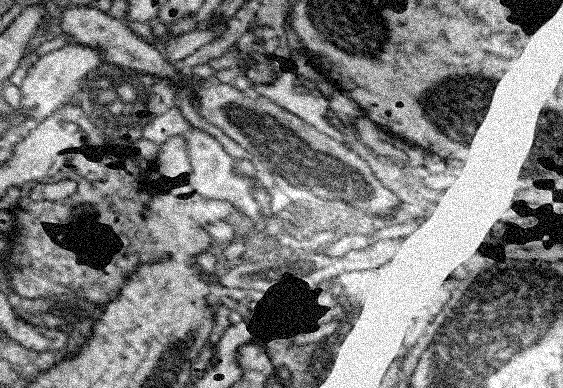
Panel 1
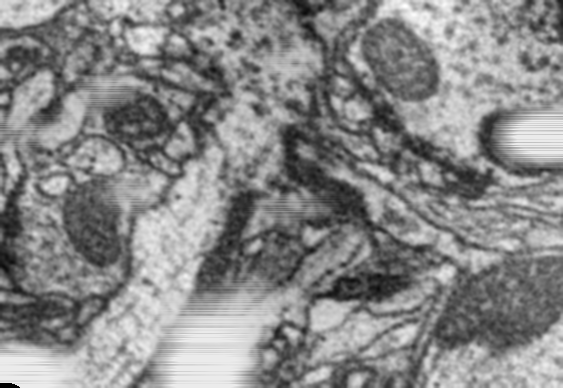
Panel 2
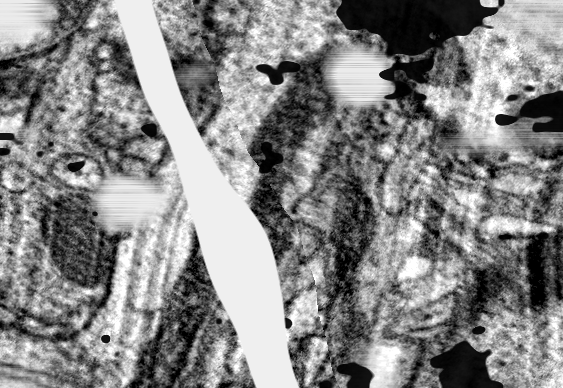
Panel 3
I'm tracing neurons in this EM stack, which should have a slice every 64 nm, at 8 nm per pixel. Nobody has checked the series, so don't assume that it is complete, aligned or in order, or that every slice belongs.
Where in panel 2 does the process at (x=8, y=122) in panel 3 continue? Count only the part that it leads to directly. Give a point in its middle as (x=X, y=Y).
(x=34, y=96)

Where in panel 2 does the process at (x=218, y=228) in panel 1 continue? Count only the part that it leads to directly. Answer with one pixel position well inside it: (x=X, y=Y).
(x=252, y=248)

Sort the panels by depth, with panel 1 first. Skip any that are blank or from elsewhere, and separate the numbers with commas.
1, 2, 3

